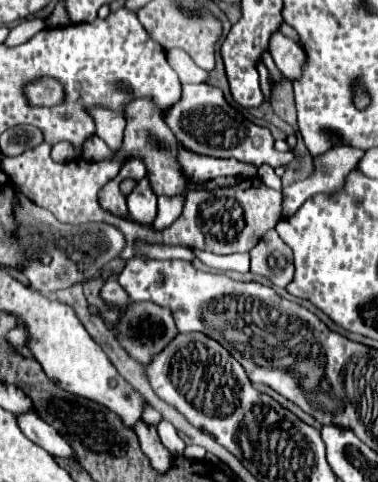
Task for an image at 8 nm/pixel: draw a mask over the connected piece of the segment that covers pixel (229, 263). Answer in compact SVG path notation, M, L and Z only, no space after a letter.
M195 251L195 255L207 267L213 267L213 269L223 269L223 271L229 269L229 271L239 271L239 273L247 273L249 271L249 255L247 253L233 253L233 255L219 257L219 255L211 255L211 253L205 253L205 251Z

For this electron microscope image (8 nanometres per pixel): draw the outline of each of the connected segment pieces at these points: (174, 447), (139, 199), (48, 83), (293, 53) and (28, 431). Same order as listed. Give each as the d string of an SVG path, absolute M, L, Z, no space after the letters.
M161 419L161 421L157 423L157 433L159 433L161 443L171 451L171 455L183 455L185 443L183 443L183 439L177 435L175 427L173 427L169 421Z
M147 177L137 185L135 191L127 197L129 213L137 223L151 223L157 215L157 197L149 187Z
M43 77L25 85L25 97L31 105L57 105L61 101L61 83L53 77Z
M279 31L273 33L269 39L269 53L284 78L291 81L299 78L303 61L305 61L305 53L303 49L299 49L299 45L293 39L281 35Z
M35 411L19 413L15 419L19 429L25 433L25 437L29 437L33 443L37 443L55 457L73 459L73 449L69 447L69 443L49 423L41 421L41 417Z

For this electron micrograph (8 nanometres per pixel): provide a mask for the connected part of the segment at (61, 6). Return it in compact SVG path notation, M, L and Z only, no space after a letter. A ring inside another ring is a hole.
M59 1L57 7L53 9L53 13L45 19L45 27L47 29L53 29L53 27L65 27L69 25L69 15L65 13L65 1Z

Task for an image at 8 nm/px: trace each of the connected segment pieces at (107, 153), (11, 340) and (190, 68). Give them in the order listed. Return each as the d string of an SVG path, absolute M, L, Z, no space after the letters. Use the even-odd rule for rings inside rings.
M91 135L91 137L83 143L81 157L85 160L101 161L107 159L107 157L113 157L113 151L111 151L106 143L103 143L97 135Z
M15 327L15 329L11 329L9 333L7 333L7 343L11 345L11 347L15 347L15 345L21 345L21 347L27 347L27 343L25 343L25 335L23 335L25 331L21 329L21 327Z
M171 49L167 53L169 65L177 71L182 84L187 83L207 83L209 73L201 67L197 67L191 57L183 49Z

